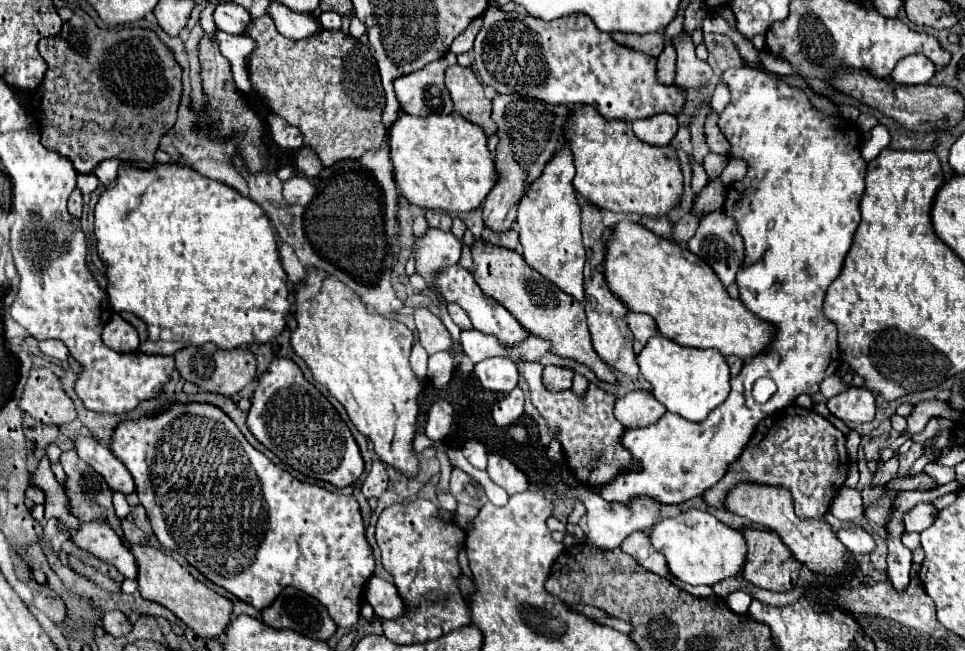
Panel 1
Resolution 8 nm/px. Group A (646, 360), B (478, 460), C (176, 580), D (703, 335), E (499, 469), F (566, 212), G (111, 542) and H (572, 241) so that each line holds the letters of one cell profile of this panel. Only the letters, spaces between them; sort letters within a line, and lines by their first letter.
A
B
C
D
E
F H
G

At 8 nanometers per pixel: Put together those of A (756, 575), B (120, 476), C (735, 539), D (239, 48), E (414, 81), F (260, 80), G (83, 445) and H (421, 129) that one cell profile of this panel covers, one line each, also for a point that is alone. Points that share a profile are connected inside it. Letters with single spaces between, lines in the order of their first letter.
A
B G
C
D
E
F
H

